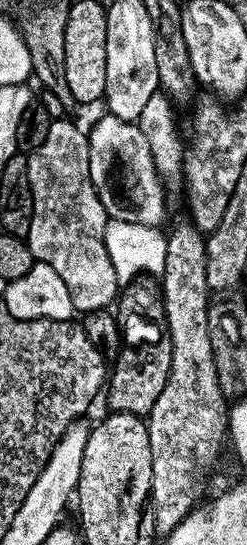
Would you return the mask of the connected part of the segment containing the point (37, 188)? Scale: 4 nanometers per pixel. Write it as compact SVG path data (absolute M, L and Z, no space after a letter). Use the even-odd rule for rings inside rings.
M53 119L50 131L46 133L46 142L42 142L42 146L38 146L38 150L28 156L28 173L30 190L34 194L34 214L26 239L33 261L50 266L50 270L55 270L58 278L66 282L72 307L77 313L87 314L107 309L108 303L117 299L118 285L114 266L104 245L104 228L110 218L94 190L94 182L90 182L90 146L87 135L79 131L71 119Z

